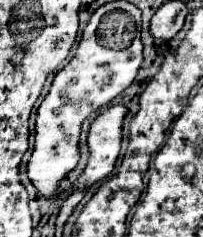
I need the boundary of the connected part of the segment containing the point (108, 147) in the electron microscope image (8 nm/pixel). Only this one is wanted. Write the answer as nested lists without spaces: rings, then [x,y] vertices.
[[[115,103],[91,123],[91,129],[87,135],[87,145],[89,145],[87,167],[83,169],[79,179],[73,183],[73,191],[83,191],[93,183],[105,179],[113,171],[115,161],[119,157],[121,123],[125,113],[127,113],[127,107],[121,103]]]

